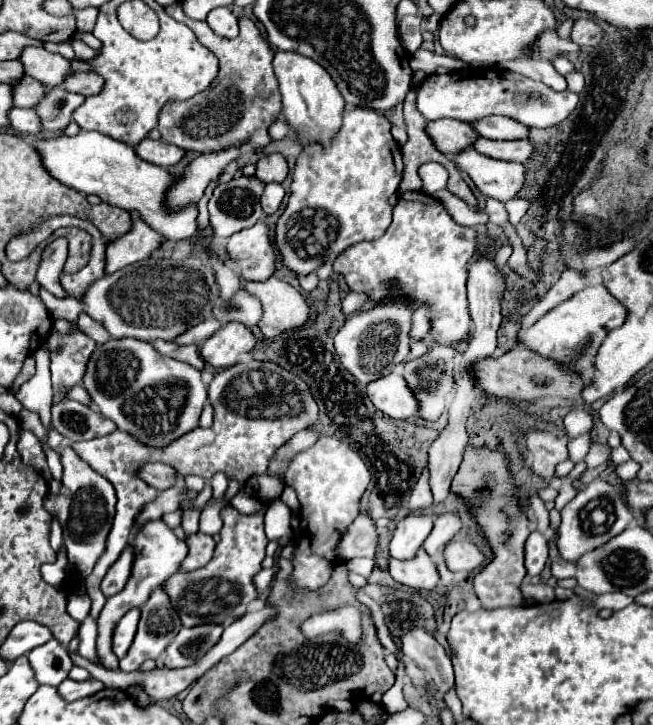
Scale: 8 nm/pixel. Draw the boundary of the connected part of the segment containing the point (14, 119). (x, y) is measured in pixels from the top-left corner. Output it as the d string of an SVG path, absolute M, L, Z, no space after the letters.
M26 108L10 110L10 124L12 124L12 130L20 134L40 134L42 132L42 120L38 118L36 110L26 110Z

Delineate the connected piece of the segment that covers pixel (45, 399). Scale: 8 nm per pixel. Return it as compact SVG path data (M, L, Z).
M40 348L36 358L36 374L20 388L16 398L26 410L40 414L42 424L50 426L50 408L52 408L52 382L50 382L50 354L46 348Z

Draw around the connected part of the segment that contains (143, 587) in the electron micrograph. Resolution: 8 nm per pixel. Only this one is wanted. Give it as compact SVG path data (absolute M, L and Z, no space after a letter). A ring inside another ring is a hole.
M150 520L146 524L142 524L140 532L130 540L130 546L134 550L134 570L130 574L130 582L126 582L124 590L116 596L110 596L106 600L106 606L102 608L100 616L98 616L98 638L96 638L96 662L108 670L116 670L118 668L118 656L112 652L112 632L118 624L118 620L132 608L140 608L148 596L152 594L154 588L158 588L162 582L166 582L166 578L170 578L172 574L178 572L180 562L186 558L188 554L188 546L186 542L178 540L176 534L172 532L172 528L168 528L162 520Z

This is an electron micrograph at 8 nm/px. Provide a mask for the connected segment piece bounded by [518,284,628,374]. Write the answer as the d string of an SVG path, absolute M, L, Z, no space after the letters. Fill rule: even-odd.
M590 286L544 314L536 324L518 332L518 342L524 342L530 350L550 356L574 372L587 372L594 365L596 352L614 326L622 326L626 320L626 308L602 286Z

